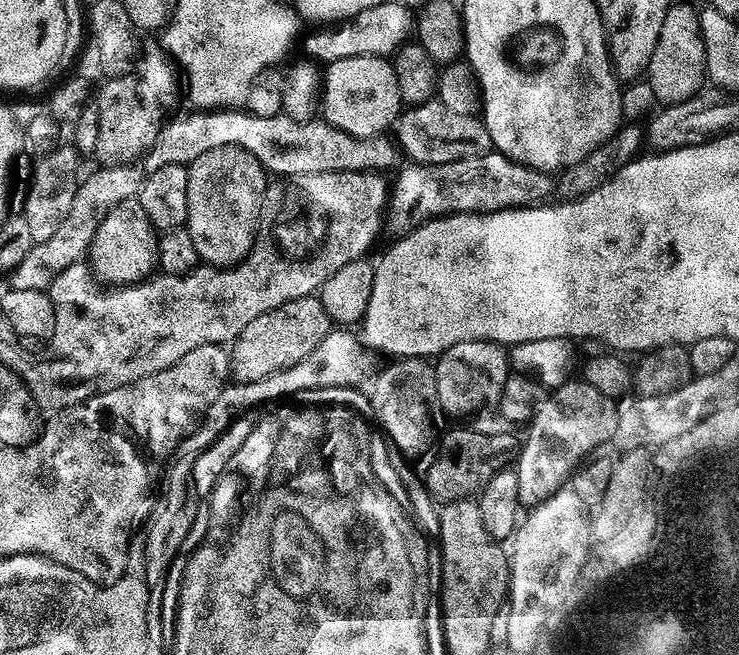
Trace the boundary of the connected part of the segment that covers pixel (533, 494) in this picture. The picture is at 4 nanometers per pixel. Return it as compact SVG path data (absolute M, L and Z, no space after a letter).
M582 378L572 379L565 379L535 405L536 413L524 440L520 461L514 464L518 490L525 501L539 502L555 492L571 477L578 462L576 460L598 447L603 440L611 441L616 435L617 401L602 394L602 390L594 390L594 386Z

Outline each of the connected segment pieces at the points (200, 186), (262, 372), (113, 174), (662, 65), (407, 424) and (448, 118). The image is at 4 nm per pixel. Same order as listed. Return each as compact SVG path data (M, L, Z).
M231 144L214 150L206 150L192 164L187 165L188 185L186 202L188 203L187 230L194 238L194 250L198 250L201 261L208 266L231 266L244 259L252 243L256 240L256 223L260 217L260 197L266 187L264 167L246 150Z
M319 295L294 298L266 314L258 314L254 322L246 322L246 330L230 345L230 376L233 381L254 381L266 378L294 362L306 358L326 334L333 331L334 325L322 306Z
M136 162L110 164L96 166L89 176L87 173L81 179L78 190L74 190L74 202L70 206L70 211L66 213L64 221L58 225L58 231L46 242L33 244L30 254L26 254L26 258L22 258L22 262L11 269L11 291L45 291L57 273L87 257L94 242L94 234L98 234L98 226L102 226L102 218L106 218L106 214L110 214L110 210L114 210L118 202L139 197L142 179L140 166Z
M669 3L662 30L658 30L658 46L650 54L646 79L661 105L680 103L694 95L705 83L703 38L699 30L700 13L688 4Z
M401 356L388 362L378 372L371 377L372 412L381 424L377 425L399 455L400 452L404 456L420 456L424 451L427 453L428 439L432 436L432 420L428 417L433 408L430 402L436 399L435 367L422 356Z
M433 98L425 100L423 104L414 104L405 107L396 117L394 125L395 143L399 151L408 155L407 159L413 164L441 164L442 162L458 162L466 158L474 158L492 148L492 139L486 130L483 119L479 115L454 114L454 110L446 110L440 101Z

